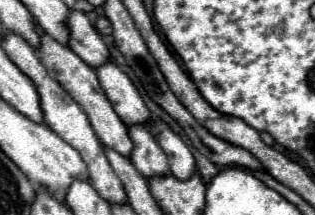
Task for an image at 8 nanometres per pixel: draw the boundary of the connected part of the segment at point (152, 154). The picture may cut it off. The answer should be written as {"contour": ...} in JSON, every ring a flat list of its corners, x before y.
{"contour":[[133,125,133,127,129,127,129,135,135,143,135,149,131,153,131,163,137,167,137,171,145,179,153,179,157,175,165,177,171,173,167,155,163,153,157,139,151,135,151,131,147,127]]}

